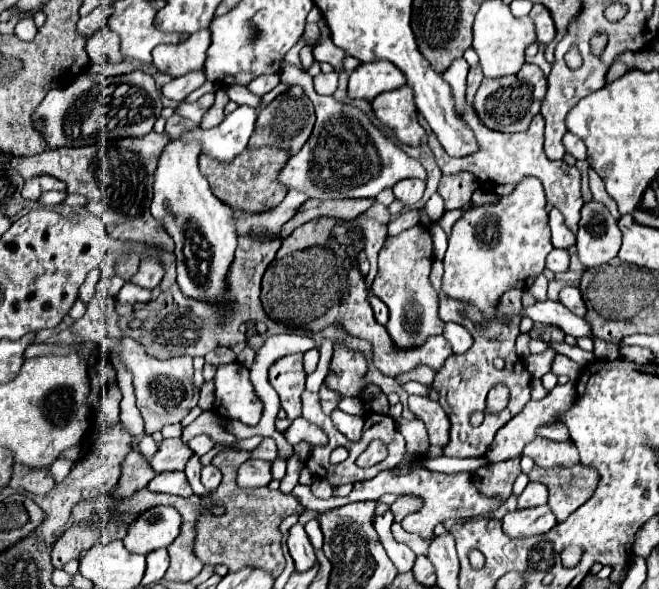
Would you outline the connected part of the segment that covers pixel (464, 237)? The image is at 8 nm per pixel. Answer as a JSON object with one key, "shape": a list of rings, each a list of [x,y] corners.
{"shape":[[[525,177],[525,179],[521,179],[521,183],[515,187],[513,193],[501,195],[493,203],[485,203],[485,205],[469,203],[469,207],[463,207],[463,215],[453,225],[453,231],[449,235],[449,247],[447,247],[447,253],[443,259],[443,265],[445,265],[443,291],[451,299],[457,299],[457,301],[481,311],[485,321],[497,319],[497,315],[499,315],[497,303],[499,303],[501,295],[513,287],[529,289],[533,285],[533,281],[545,269],[545,257],[553,249],[545,205],[547,205],[547,201],[545,201],[541,181],[537,177]]]}

